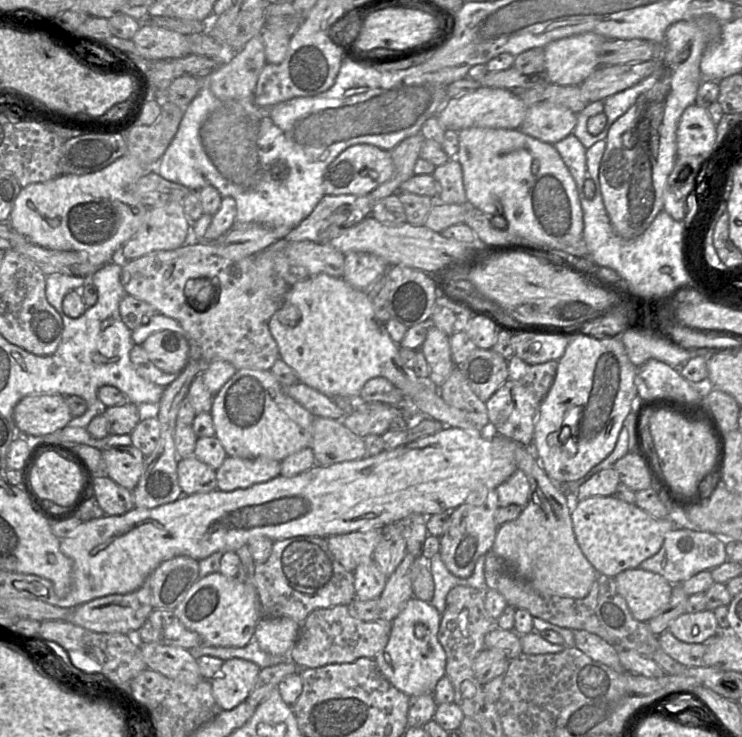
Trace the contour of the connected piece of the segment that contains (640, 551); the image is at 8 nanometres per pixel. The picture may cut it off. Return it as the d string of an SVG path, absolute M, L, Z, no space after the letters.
M596 495L596 496L587 497L583 500L576 501L575 503L572 504L570 515L571 515L573 532L575 534L576 541L581 551L583 552L587 560L595 568L595 570L598 572L598 574L604 574L609 577L615 577L616 575L618 575L619 573L621 573L626 569L639 567L642 561L652 557L660 550L664 542L665 535L669 531L674 530L676 528L684 528L684 527L679 527L680 525L682 525L682 521L681 519L678 519L676 516L664 518L664 519L656 519L652 517L650 514L648 514L646 511L638 507L635 503L627 503L623 500L616 498L614 495L608 495L608 496Z

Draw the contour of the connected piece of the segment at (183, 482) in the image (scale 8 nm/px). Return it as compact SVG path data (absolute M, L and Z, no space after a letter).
M195 455L178 459L177 476L183 495L207 493L217 489L216 470Z

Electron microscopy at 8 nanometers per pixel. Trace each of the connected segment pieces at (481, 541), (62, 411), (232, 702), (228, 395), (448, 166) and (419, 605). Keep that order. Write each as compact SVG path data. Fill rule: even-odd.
M496 489L490 490L480 505L463 503L451 512L447 528L440 537L440 556L446 568L460 578L469 577L480 556L485 555L492 548L498 525L495 513L499 508Z
M30 395L14 407L13 421L18 432L35 438L57 432L73 418L62 395Z
M231 658L224 661L218 674L211 680L212 693L223 710L231 710L247 700L253 689L261 668L241 658Z
M236 370L214 395L210 414L215 436L231 457L265 457L282 461L311 445L315 417L285 393L270 370Z
M450 158L446 163L437 166L432 176L438 182L440 191L437 200L444 204L467 203L463 184L463 171L456 158Z
M412 597L392 620L386 647L374 658L382 675L408 696L433 694L438 681L446 675L446 653L438 640L441 614L431 603ZM419 628L425 629L419 635Z

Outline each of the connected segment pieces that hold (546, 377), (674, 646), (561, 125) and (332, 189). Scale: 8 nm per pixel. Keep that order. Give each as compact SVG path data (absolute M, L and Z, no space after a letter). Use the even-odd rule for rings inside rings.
M515 354L507 360L507 364L509 379L533 389L538 397L542 398L549 391L558 368L557 360L542 364L528 364Z
M668 629L658 635L658 640L662 649L675 661L686 667L704 666L703 657L706 652L706 644L682 642Z
M534 105L527 109L519 130L553 145L570 135L576 123L576 113L567 108L556 105Z
M356 144L340 153L326 168L323 178L325 194L368 195L394 173L391 151L369 144Z

